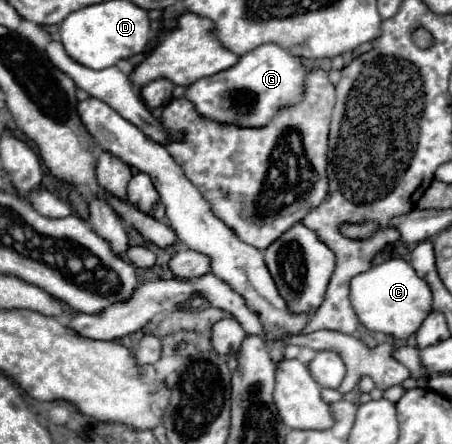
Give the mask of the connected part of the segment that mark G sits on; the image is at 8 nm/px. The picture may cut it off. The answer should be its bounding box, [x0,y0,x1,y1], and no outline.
[184,43,310,127]

